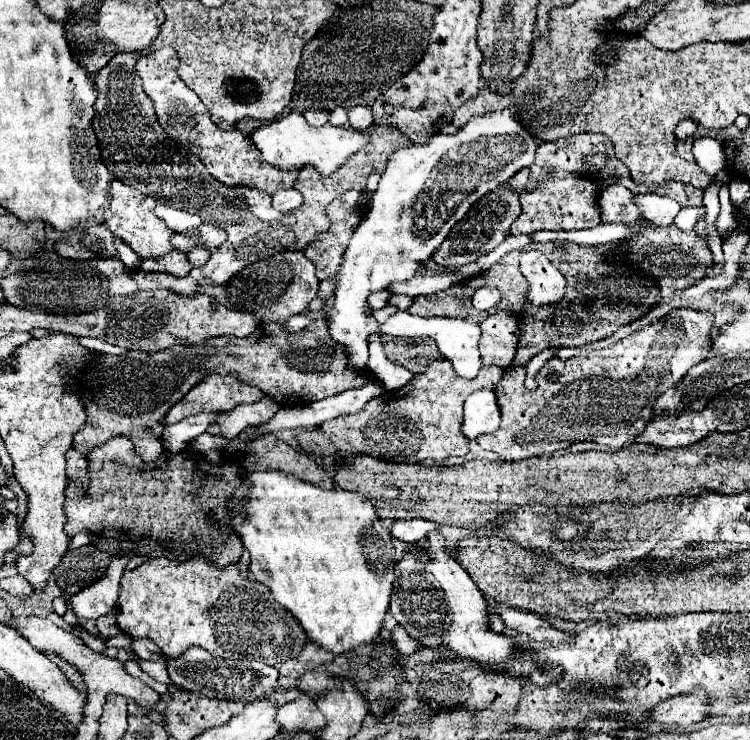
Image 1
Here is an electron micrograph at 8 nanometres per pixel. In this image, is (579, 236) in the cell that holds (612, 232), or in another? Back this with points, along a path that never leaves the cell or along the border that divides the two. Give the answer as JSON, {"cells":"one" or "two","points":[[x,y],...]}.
{"cells":"one","points":[[595,235]]}

